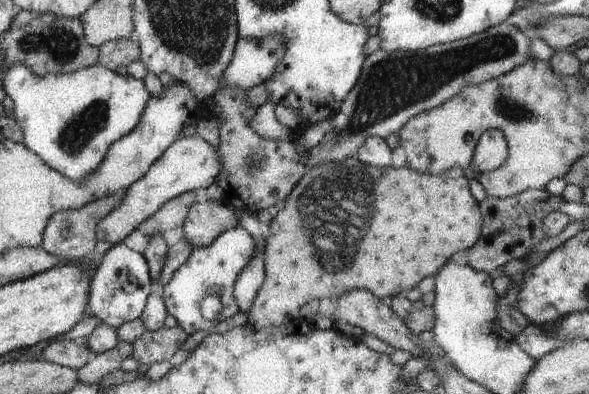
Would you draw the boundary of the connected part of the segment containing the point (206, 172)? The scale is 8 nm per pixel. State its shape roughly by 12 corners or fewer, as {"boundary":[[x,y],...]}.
{"boundary":[[198,134],[164,150],[94,226],[123,242],[172,197],[216,182],[217,148]]}

